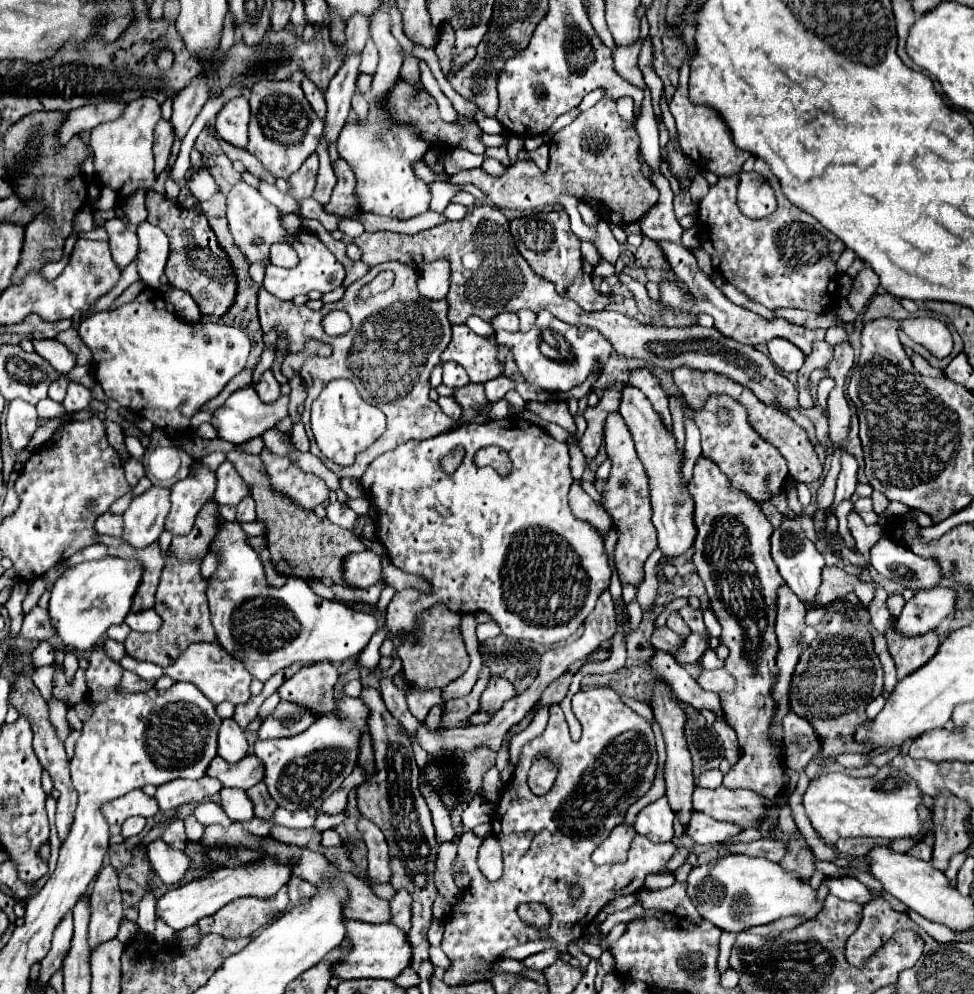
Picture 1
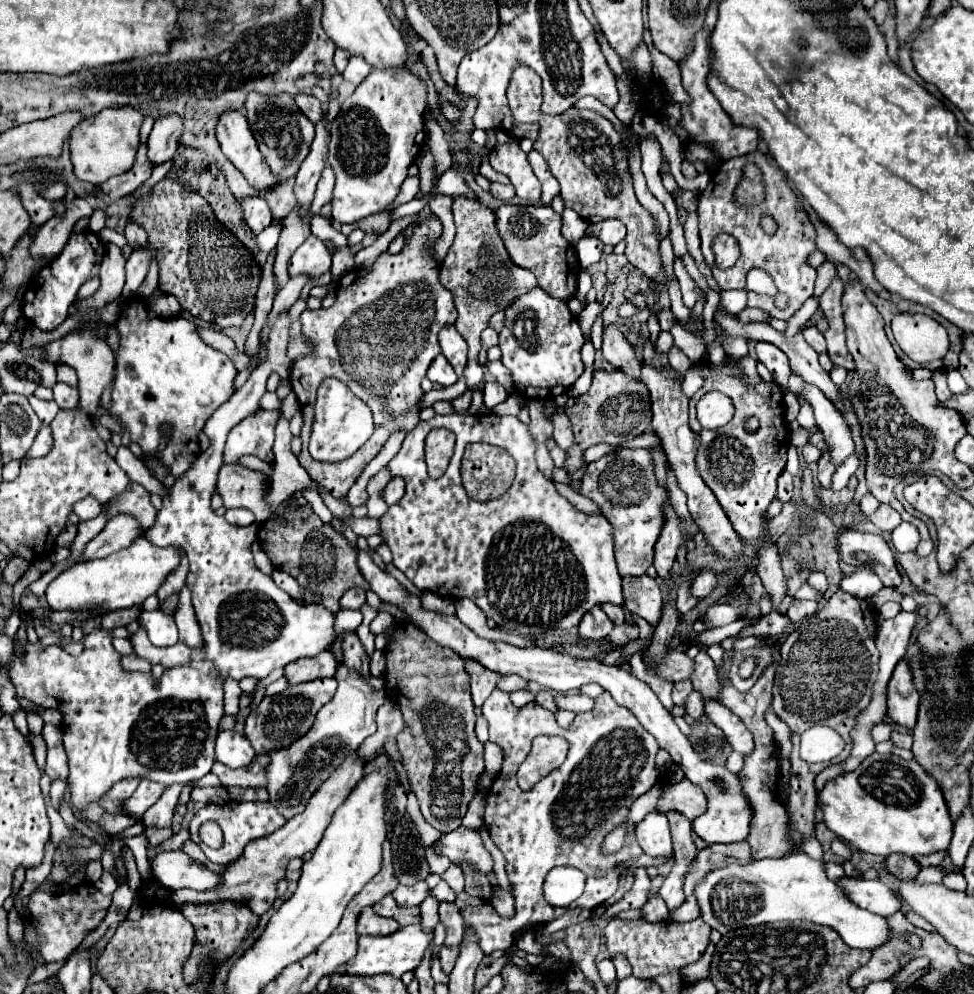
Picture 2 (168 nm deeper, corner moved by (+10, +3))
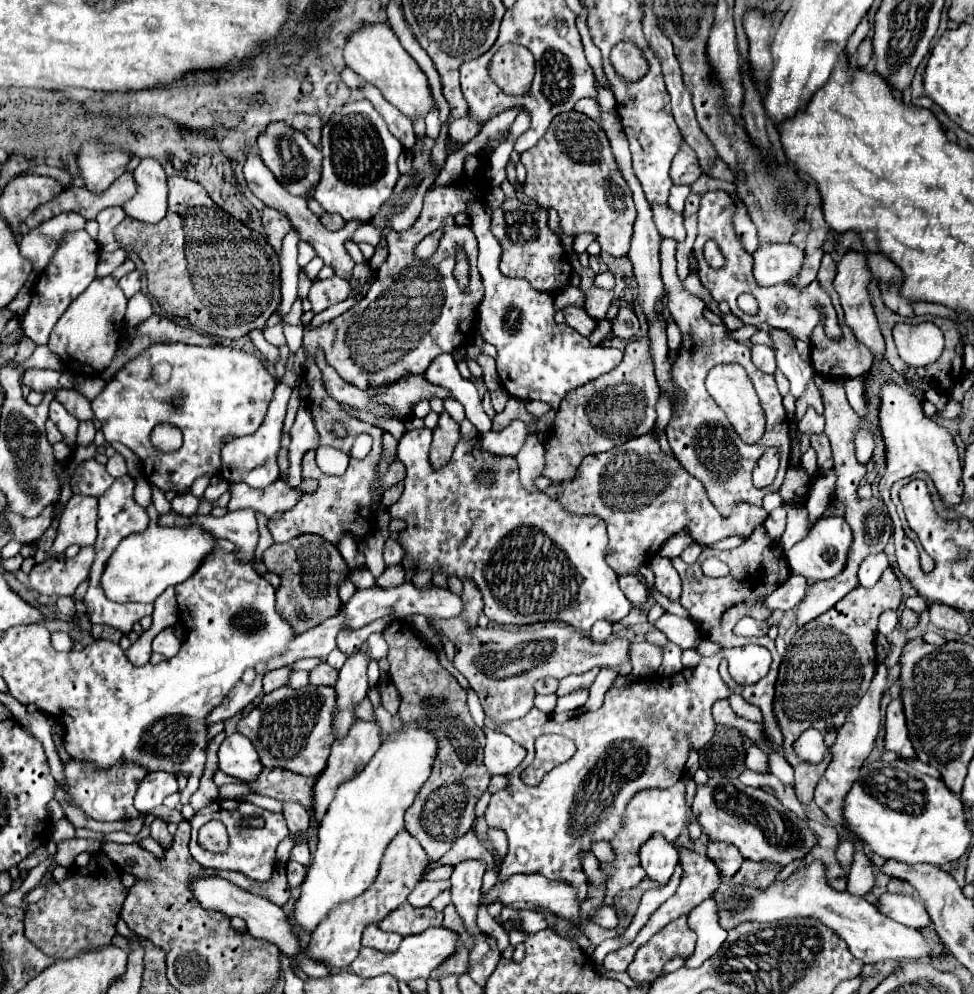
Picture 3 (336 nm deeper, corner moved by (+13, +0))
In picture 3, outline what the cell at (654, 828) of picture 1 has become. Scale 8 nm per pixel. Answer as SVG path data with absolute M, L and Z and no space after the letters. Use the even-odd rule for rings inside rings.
M652 836L648 844L640 848L640 860L642 860L642 868L646 870L652 882L668 884L678 864L678 852L662 836Z

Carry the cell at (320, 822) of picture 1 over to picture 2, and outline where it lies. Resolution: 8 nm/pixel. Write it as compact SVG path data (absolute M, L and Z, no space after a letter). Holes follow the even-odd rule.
M353 753L319 787L319 791L309 799L303 813L289 819L281 829L277 829L269 837L261 837L257 841L251 841L245 847L243 855L239 859L231 861L225 867L225 871L219 873L221 881L213 891L175 889L169 895L169 907L179 911L185 903L215 903L215 901L221 901L221 899L241 899L241 901L245 901L245 905L249 905L255 915L261 917L273 905L273 901L277 899L277 883L281 879L285 879L285 869L287 869L289 861L293 857L303 857L307 851L315 851L315 847L319 845L319 841L323 837L323 831L327 829L327 825L331 823L331 817L335 815L335 809L339 809L339 805L349 797L351 789L359 783L361 777L363 777L363 761L359 761L359 757Z

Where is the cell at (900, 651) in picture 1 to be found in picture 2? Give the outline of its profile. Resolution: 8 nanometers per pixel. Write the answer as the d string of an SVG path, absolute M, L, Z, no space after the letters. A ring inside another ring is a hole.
M901 659L895 667L895 673L891 675L891 681L887 685L887 707L889 717L907 729L915 727L917 711L919 711L919 691L913 683L913 669L909 659Z

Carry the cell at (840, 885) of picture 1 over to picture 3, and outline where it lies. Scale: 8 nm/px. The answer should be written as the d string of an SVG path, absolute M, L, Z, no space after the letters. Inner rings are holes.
M886 892L878 900L878 910L890 916L892 920L898 920L900 924L912 926L912 928L924 928L932 920L920 900L914 900L912 896L902 896L902 894L890 894Z

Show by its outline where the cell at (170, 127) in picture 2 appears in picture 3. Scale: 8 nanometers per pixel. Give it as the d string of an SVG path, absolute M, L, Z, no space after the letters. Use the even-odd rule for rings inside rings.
M144 158L132 176L138 188L134 198L122 204L124 214L144 224L158 224L168 212L168 186L164 168L154 158Z

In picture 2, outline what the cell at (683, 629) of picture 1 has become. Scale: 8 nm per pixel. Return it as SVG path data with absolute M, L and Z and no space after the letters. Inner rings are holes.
M647 575L623 577L623 597L625 597L625 607L629 611L647 619L651 625L659 623L663 611L663 597L655 579Z

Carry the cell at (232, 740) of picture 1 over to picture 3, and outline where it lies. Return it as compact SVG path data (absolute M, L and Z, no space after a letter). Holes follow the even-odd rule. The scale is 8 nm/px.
M238 732L226 736L226 740L220 744L218 758L220 758L220 770L226 772L228 776L240 778L242 782L252 782L262 772L256 748L246 736Z

